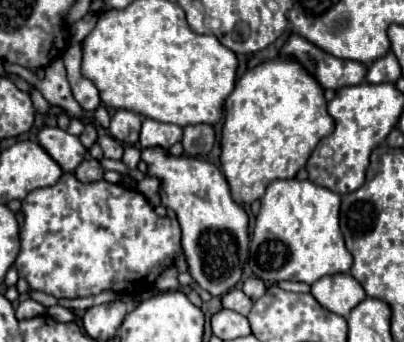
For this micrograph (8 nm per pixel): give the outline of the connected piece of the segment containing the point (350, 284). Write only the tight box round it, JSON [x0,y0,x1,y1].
[312,274,366,318]

